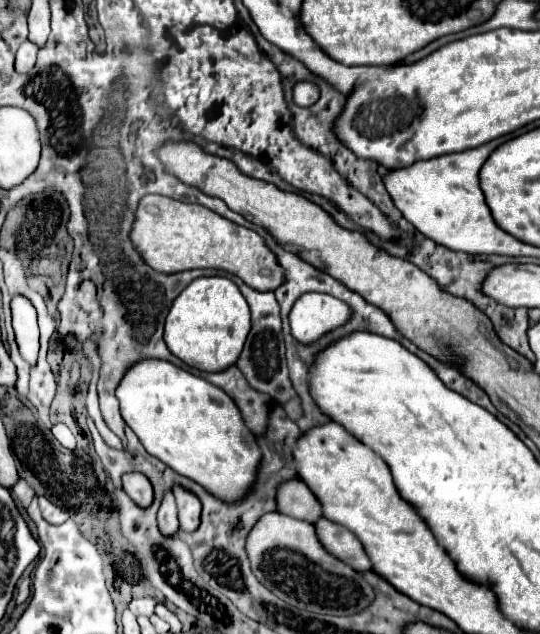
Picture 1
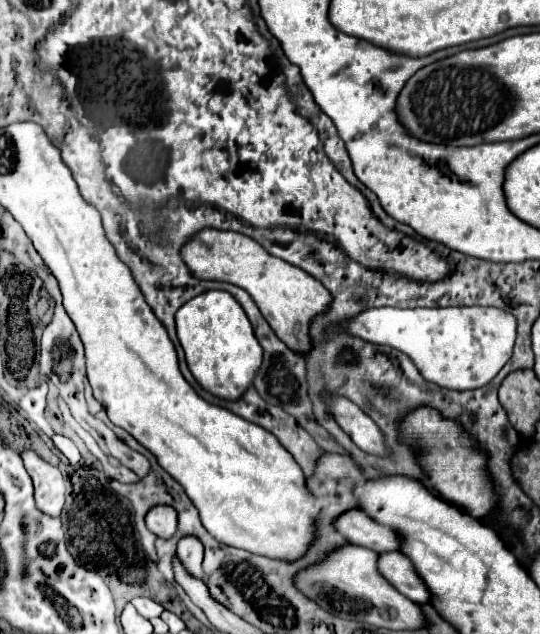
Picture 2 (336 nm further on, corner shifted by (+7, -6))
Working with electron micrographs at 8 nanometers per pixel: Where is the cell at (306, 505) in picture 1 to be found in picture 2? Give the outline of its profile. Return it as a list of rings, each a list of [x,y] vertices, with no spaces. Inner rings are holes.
[[[346,511],[336,519],[336,529],[344,533],[344,537],[360,547],[368,547],[376,553],[400,551],[400,535],[392,531],[362,511]]]

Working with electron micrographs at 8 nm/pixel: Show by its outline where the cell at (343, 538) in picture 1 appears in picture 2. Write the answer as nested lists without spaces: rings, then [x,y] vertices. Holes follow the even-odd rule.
[[[400,551],[382,553],[378,561],[378,569],[402,595],[412,599],[414,603],[430,603],[432,599],[430,589],[420,579],[412,561],[404,553]]]

